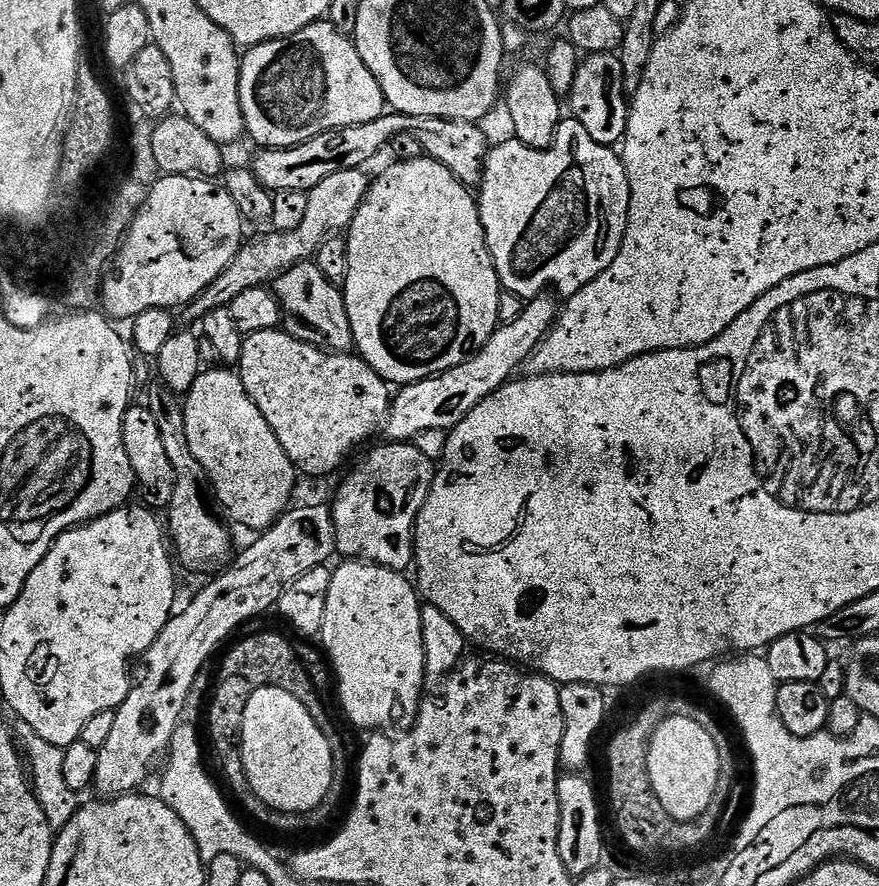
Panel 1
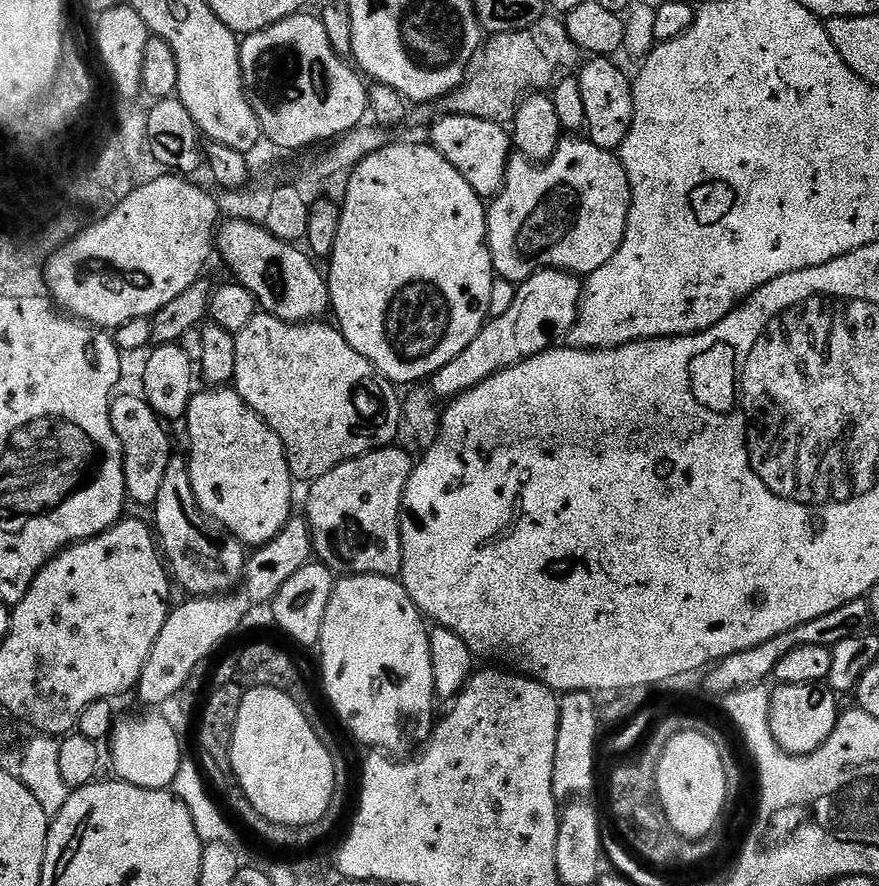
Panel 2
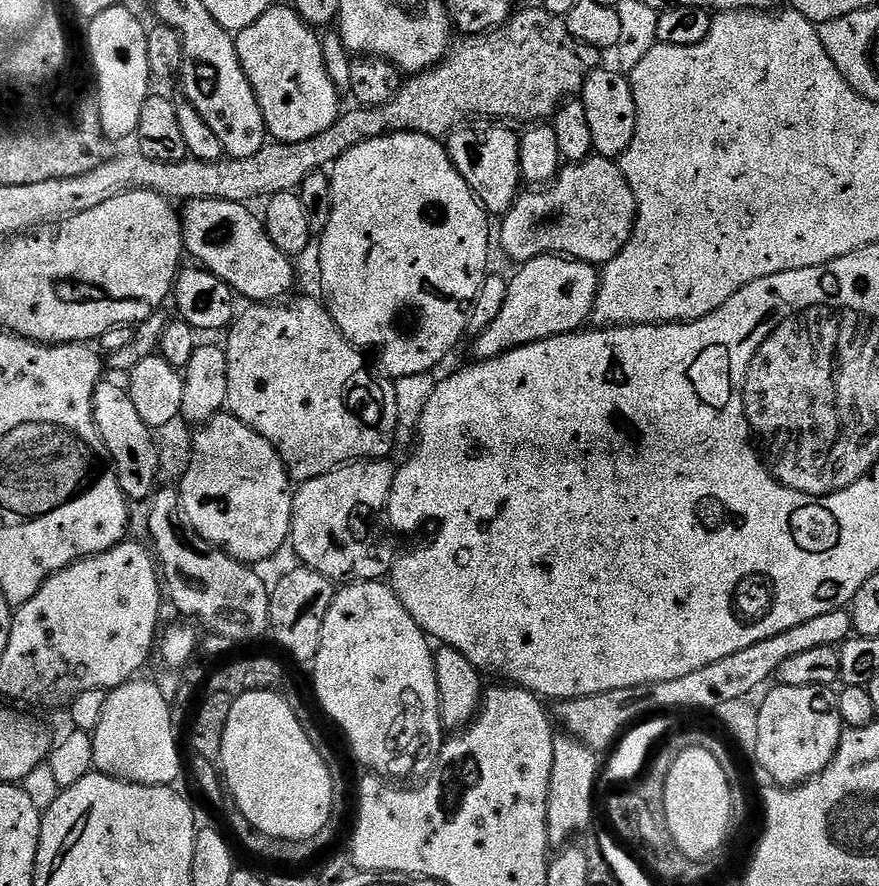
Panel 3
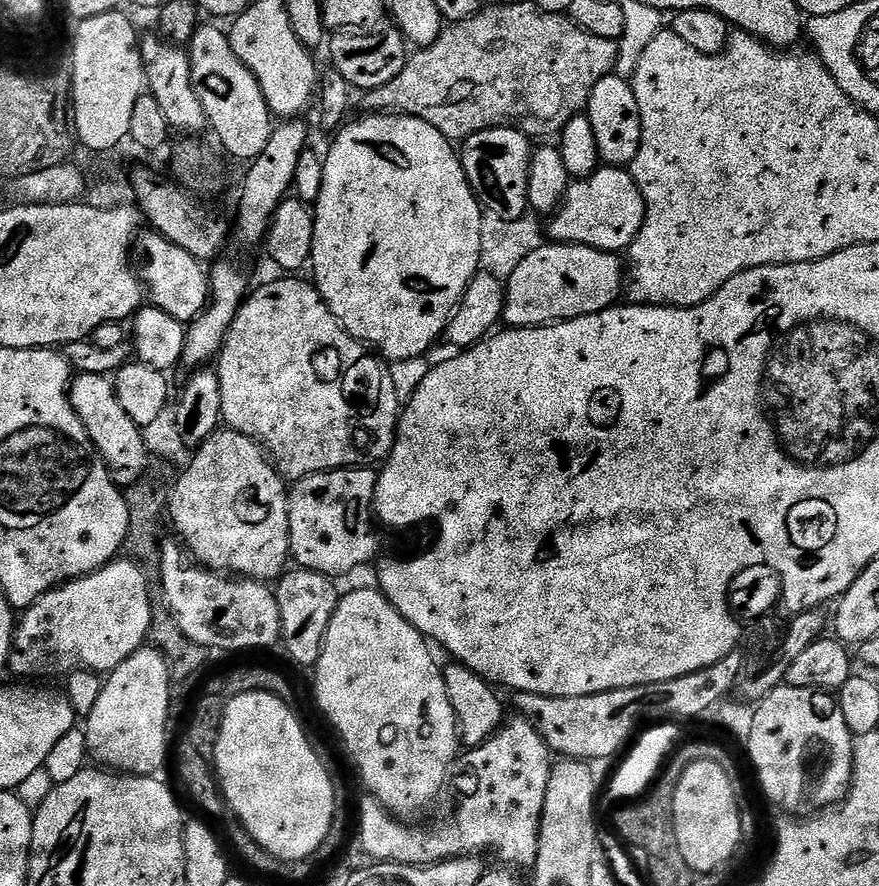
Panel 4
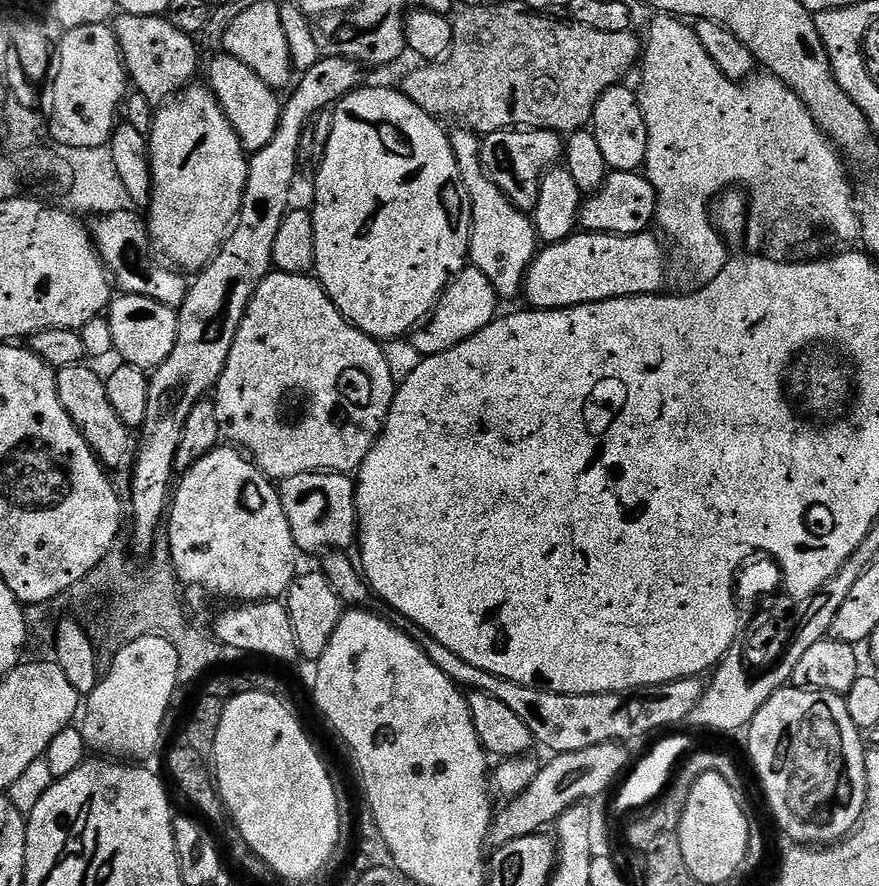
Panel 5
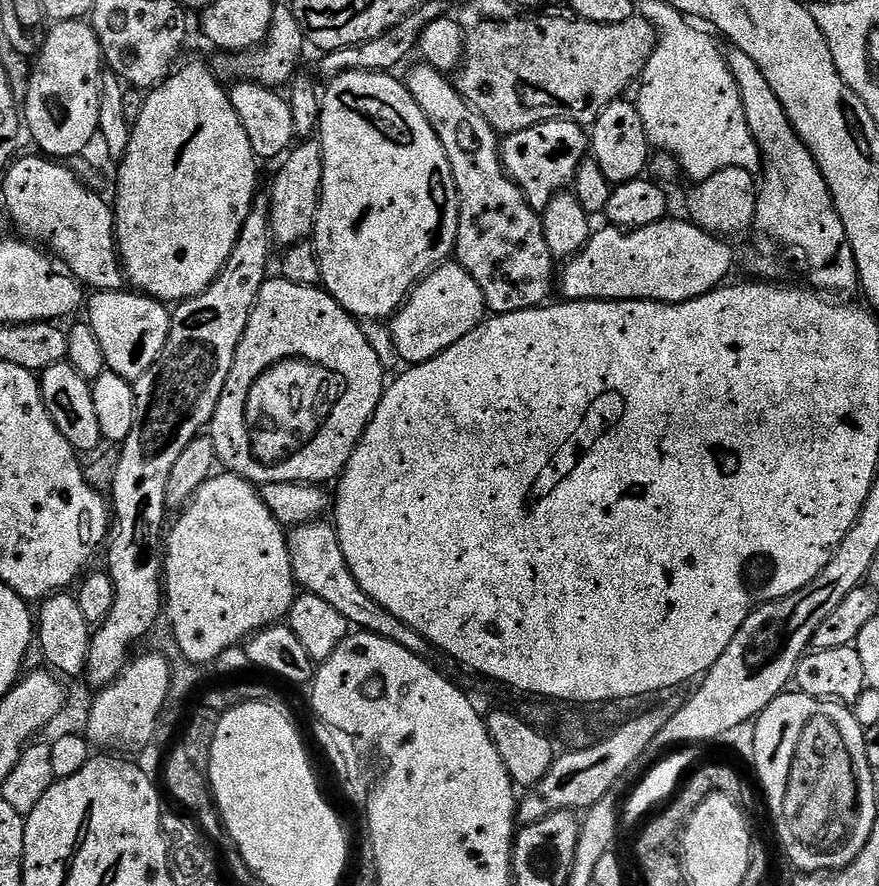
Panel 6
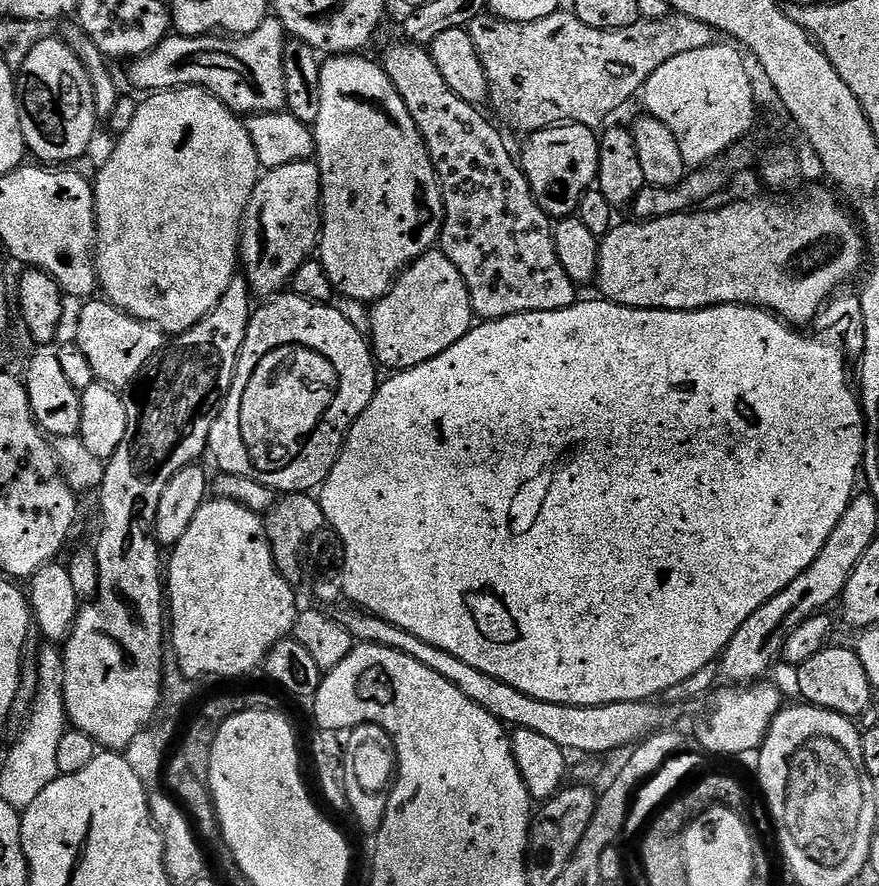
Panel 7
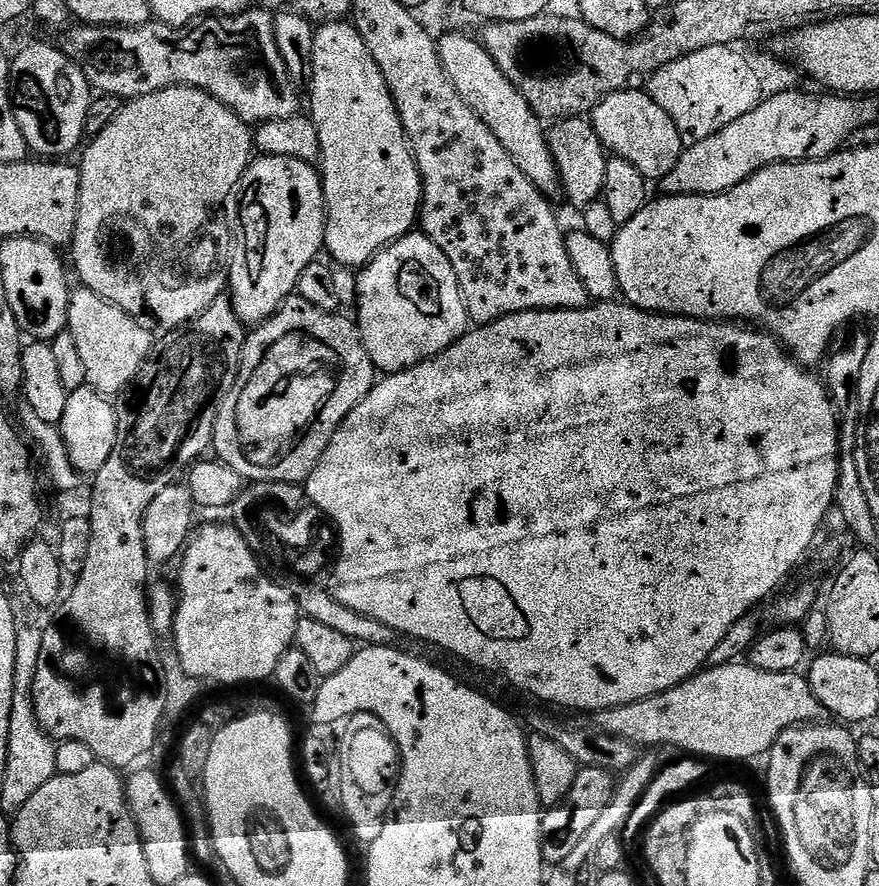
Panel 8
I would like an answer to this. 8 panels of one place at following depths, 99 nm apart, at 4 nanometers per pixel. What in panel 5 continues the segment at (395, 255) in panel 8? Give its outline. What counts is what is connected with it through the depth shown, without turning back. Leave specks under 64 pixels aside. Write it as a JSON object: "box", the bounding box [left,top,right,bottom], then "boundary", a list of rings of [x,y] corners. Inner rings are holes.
{"box":[411,267,498,357],"boundary":[[[465,267],[440,296],[436,311],[427,323],[411,337],[412,344],[420,351],[421,357],[442,354],[478,334],[487,324],[497,319],[496,304],[498,305],[498,297],[494,286],[490,286],[490,280],[477,268]]]}

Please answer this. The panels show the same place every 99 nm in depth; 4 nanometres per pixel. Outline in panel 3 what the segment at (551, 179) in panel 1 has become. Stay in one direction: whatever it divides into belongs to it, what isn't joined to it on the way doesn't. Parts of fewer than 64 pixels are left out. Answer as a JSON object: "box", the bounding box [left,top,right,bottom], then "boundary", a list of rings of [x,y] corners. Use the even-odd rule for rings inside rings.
{"box":[498,154,636,266],"boundary":[[[593,154],[586,160],[569,163],[543,190],[528,191],[517,196],[512,209],[502,217],[500,232],[498,228],[498,244],[515,262],[539,256],[566,256],[603,266],[624,249],[636,225],[634,194],[619,163],[605,156]]]}

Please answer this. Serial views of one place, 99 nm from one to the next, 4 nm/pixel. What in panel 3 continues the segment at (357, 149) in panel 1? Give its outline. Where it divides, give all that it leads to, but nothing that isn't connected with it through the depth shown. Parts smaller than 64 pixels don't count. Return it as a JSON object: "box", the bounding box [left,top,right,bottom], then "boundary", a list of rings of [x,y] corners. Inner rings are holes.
{"box":[446,126,522,218],"boundary":[[[460,126],[455,129],[447,137],[446,147],[448,150],[448,156],[452,159],[452,164],[458,170],[458,174],[462,174],[462,178],[466,183],[472,187],[472,193],[476,195],[477,200],[480,201],[484,206],[484,211],[491,214],[493,217],[500,218],[503,217],[505,212],[509,212],[514,206],[514,202],[516,201],[517,196],[521,195],[522,187],[520,188],[520,184],[522,185],[522,177],[520,175],[520,136],[517,133],[512,133],[508,126],[492,126],[496,128],[464,128],[468,126]]]}

